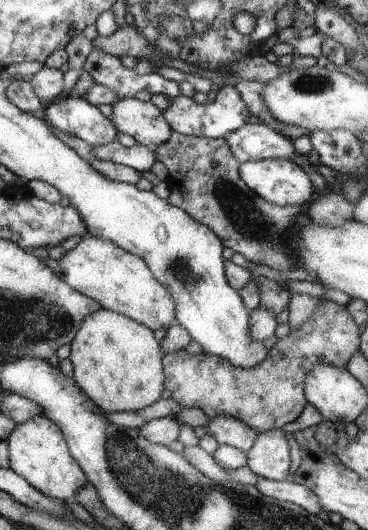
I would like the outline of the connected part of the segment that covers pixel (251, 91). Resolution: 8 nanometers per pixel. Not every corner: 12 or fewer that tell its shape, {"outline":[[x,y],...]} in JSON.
{"outline":[[242,80],[238,89],[250,114],[279,132],[286,125],[274,118],[263,99],[265,84]]}

